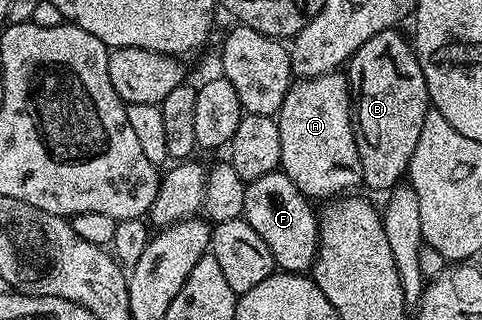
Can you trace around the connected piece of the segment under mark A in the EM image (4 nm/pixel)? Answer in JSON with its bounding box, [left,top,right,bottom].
[276,63,360,195]

